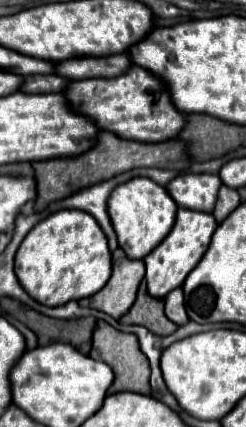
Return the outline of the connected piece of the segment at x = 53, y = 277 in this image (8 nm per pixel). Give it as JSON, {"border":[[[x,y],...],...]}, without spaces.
{"border":[[[60,210],[38,222],[16,252],[16,276],[24,290],[46,306],[94,296],[112,274],[108,240],[98,222],[82,210]]]}

